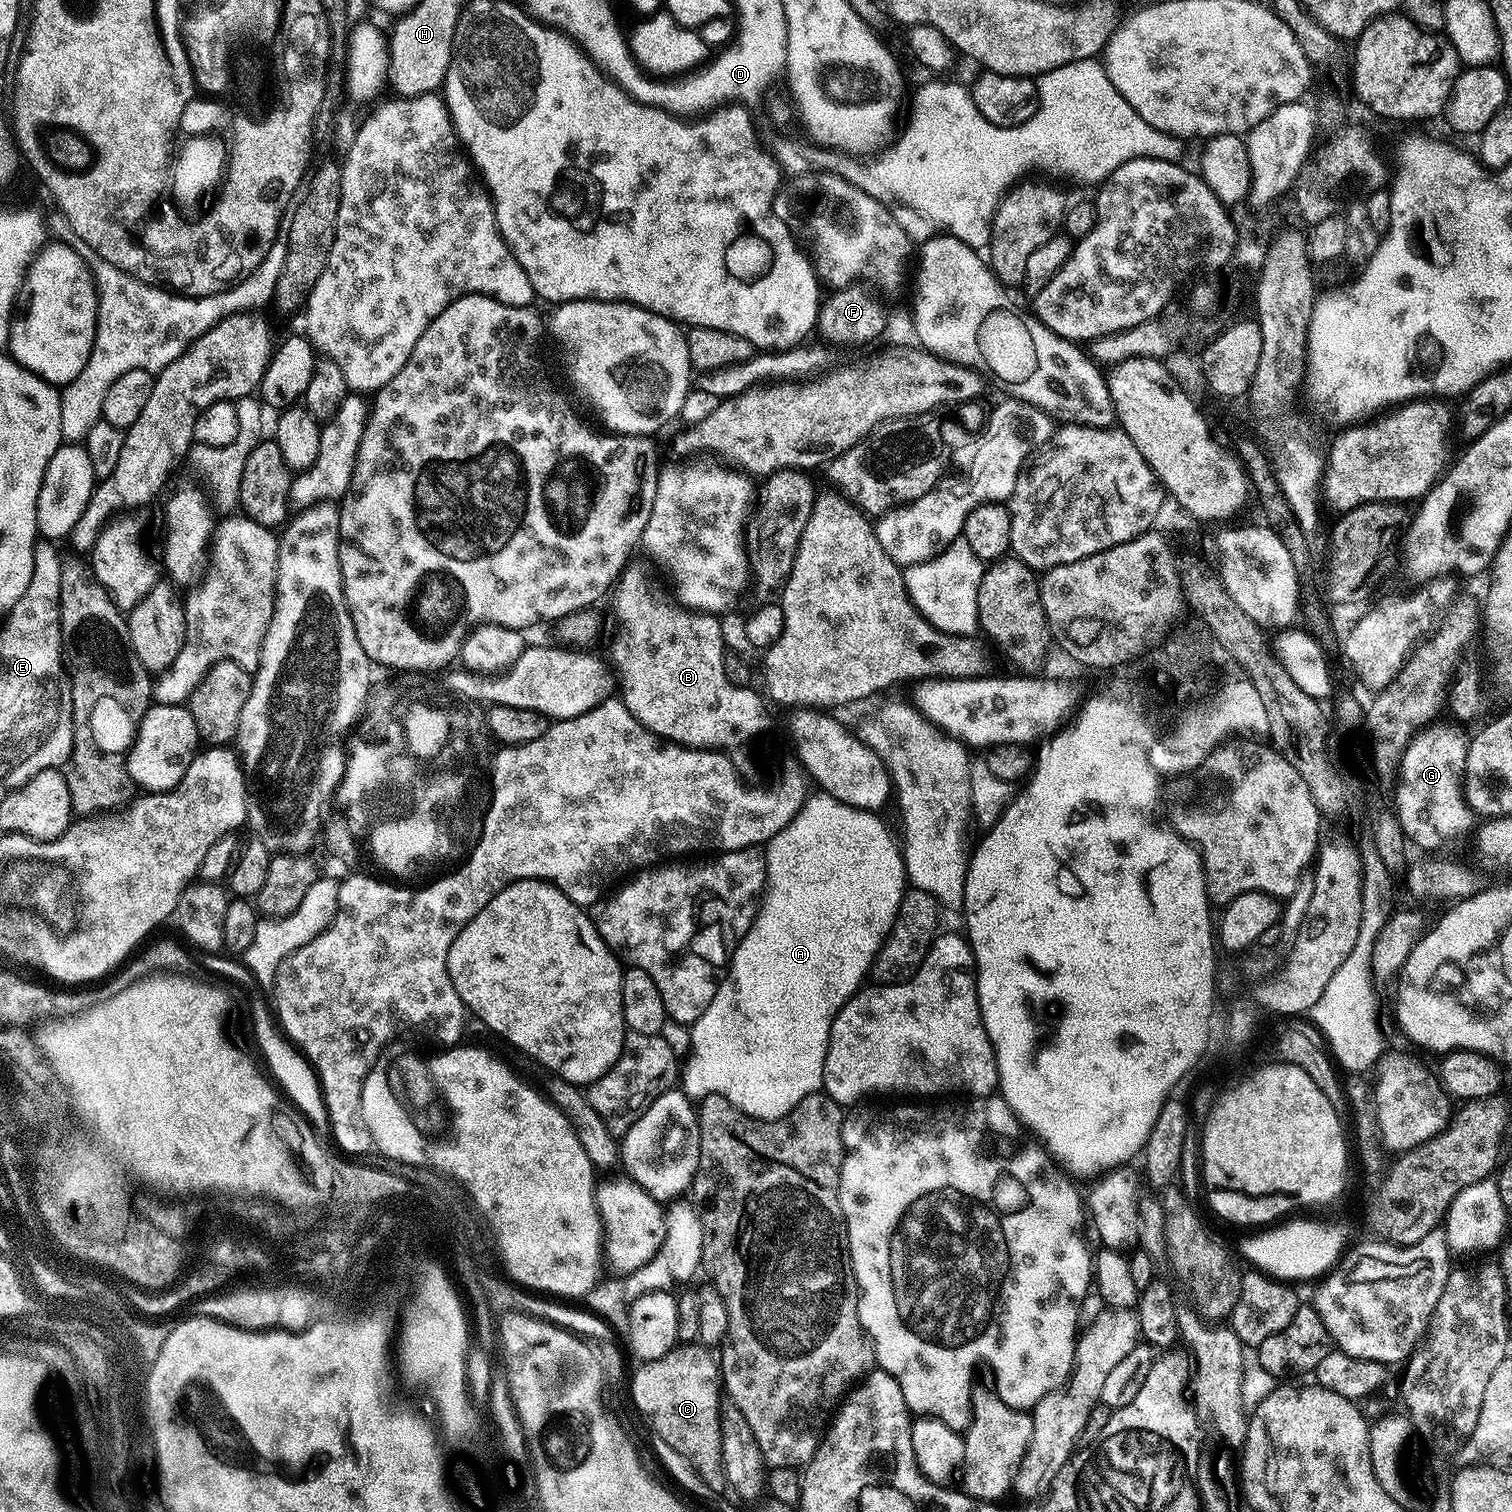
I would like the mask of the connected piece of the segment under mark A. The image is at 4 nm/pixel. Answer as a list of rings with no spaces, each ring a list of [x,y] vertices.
[[[809,795],[804,805],[798,810],[798,814],[794,814],[792,821],[782,830],[778,830],[778,834],[774,834],[763,849],[764,861],[768,867],[768,879],[764,895],[758,905],[756,920],[739,944],[731,949],[726,975],[717,983],[716,993],[710,1006],[706,1006],[702,1018],[698,1018],[695,1024],[691,1025],[692,1057],[689,1058],[688,1065],[685,1068],[683,1065],[682,1068],[682,1090],[693,1101],[699,1102],[705,1096],[718,1094],[755,1120],[780,1120],[794,1111],[802,1102],[802,1098],[806,1098],[811,1092],[821,1091],[824,1082],[826,1050],[834,1018],[840,1013],[842,1006],[846,1006],[851,996],[855,996],[860,991],[867,981],[864,979],[873,971],[876,956],[882,950],[886,938],[892,933],[892,927],[906,891],[904,853],[897,837],[895,840],[891,830],[879,820],[881,817],[877,813],[869,812],[866,808],[850,806],[833,796],[819,795]]]

